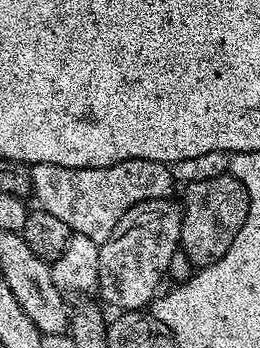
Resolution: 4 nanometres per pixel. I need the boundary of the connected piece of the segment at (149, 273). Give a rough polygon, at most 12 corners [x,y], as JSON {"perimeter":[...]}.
{"perimeter":[[129,207],[99,247],[98,296],[150,306],[180,252],[183,210]]}

